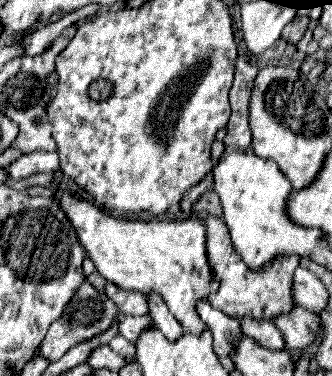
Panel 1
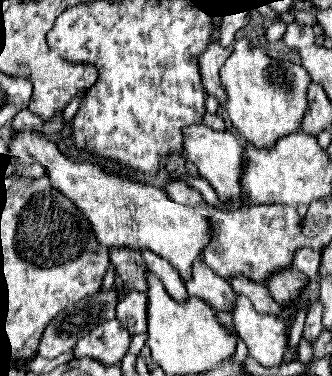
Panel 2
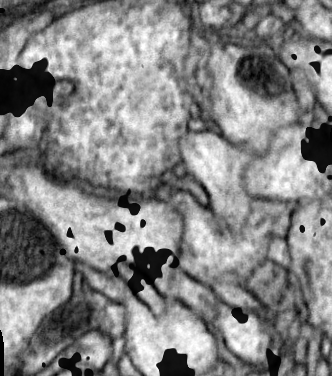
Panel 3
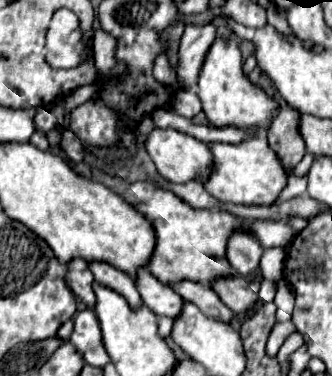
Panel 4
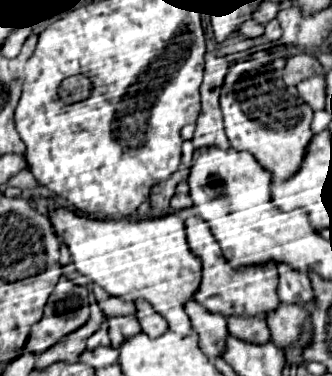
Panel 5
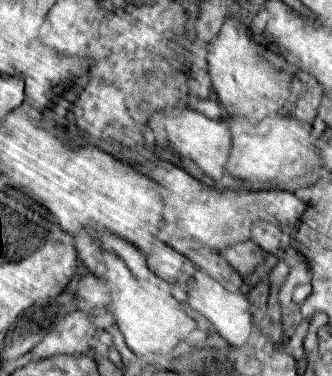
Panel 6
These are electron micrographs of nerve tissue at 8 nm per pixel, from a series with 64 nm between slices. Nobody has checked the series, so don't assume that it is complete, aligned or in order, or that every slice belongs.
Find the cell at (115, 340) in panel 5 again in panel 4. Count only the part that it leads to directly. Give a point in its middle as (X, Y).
(88, 339)

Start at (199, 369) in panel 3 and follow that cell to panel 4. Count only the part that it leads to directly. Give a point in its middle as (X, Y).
(132, 338)

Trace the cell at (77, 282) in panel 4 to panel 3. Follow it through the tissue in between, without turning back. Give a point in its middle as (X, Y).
(112, 285)

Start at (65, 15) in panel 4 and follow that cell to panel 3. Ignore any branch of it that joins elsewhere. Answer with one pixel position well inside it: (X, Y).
(130, 103)

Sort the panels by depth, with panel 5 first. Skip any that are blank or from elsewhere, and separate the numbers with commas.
5, 1, 3, 2, 6, 4

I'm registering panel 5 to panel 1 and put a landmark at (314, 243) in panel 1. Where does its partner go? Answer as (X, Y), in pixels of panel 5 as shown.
(288, 231)

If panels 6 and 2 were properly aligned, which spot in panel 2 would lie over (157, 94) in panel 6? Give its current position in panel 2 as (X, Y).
(165, 103)

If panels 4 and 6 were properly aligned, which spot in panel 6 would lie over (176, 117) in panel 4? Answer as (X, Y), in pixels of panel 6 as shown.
(185, 93)

